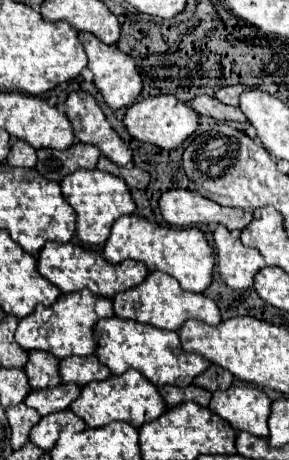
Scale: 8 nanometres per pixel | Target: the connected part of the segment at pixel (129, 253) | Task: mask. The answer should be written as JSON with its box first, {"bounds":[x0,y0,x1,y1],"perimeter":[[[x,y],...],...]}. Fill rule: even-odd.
{"bounds":[104,214,214,292],"perimeter":[[[130,214],[122,216],[114,222],[112,234],[104,246],[104,258],[112,264],[122,260],[138,260],[144,262],[146,268],[166,272],[180,282],[180,286],[188,292],[204,292],[212,284],[214,272],[214,250],[210,248],[206,236],[198,228],[166,228],[154,224],[142,216]]]}

